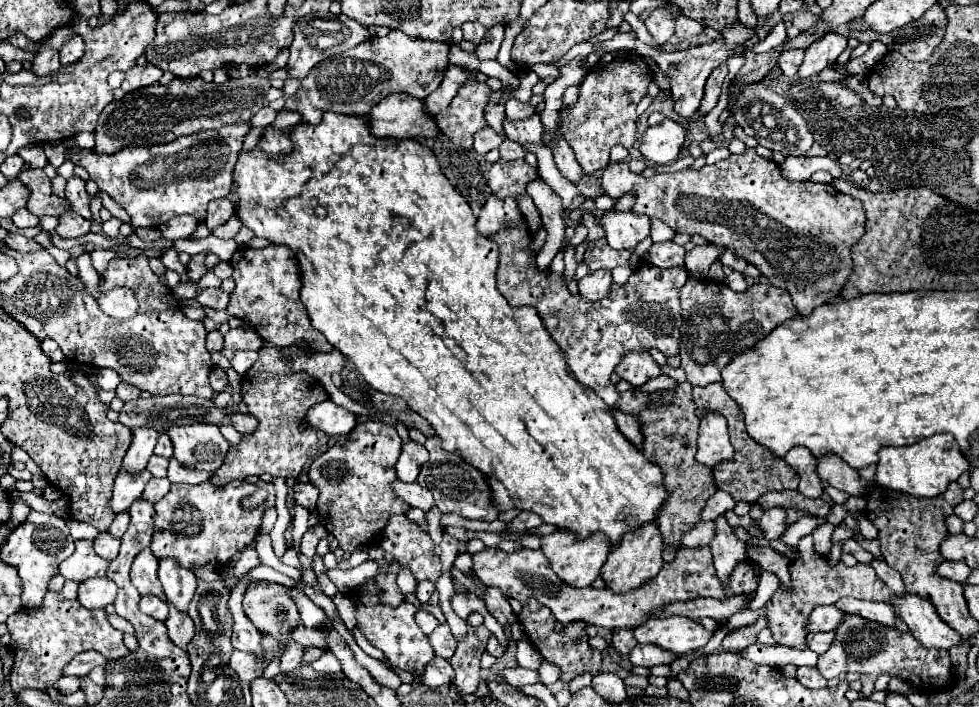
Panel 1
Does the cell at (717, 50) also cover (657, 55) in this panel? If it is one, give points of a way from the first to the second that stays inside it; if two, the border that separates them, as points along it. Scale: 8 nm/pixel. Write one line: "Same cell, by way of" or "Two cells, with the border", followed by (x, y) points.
Same cell, by way of (682, 55)

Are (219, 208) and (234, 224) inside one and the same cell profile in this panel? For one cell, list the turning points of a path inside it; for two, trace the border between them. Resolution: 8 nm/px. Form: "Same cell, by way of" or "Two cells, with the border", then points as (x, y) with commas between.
Two cells, with the border (211, 232), (218, 225), (223, 225), (226, 221), (229, 221), (234, 215)

